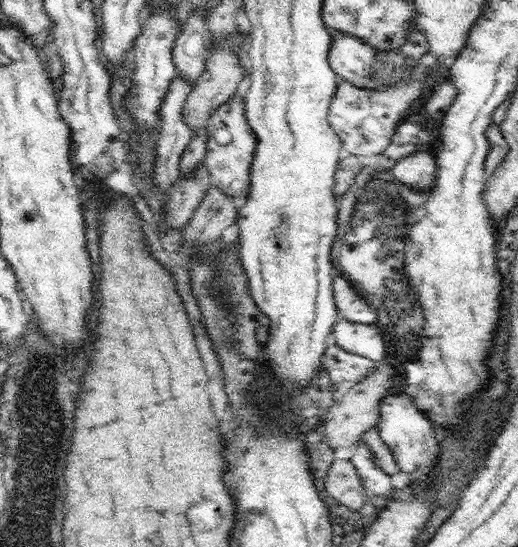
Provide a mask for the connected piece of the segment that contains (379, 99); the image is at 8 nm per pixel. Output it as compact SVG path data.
M419 73L419 78L416 75L402 85L391 86L385 90L357 87L348 82L337 86L328 111L328 121L330 127L336 131L338 139L342 141L344 154L356 155L365 161L370 160L373 155L382 153L390 145L406 110L410 109L415 100L422 98L424 88L428 88L430 84L430 79L421 74L423 73Z

